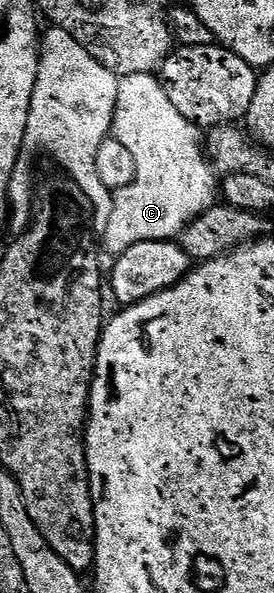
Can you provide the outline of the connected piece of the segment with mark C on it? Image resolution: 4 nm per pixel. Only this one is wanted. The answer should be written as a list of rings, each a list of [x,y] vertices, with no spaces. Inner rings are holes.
[[[135,73],[120,76],[111,135],[130,151],[131,157],[135,157],[135,181],[114,194],[111,221],[108,222],[103,236],[104,250],[106,247],[111,256],[118,257],[140,242],[176,240],[191,221],[198,219],[207,208],[218,202],[219,175],[207,158],[202,128],[187,121],[187,117],[183,117],[183,113],[179,113],[179,109],[171,105],[171,99],[161,88],[161,80],[156,74]]]

